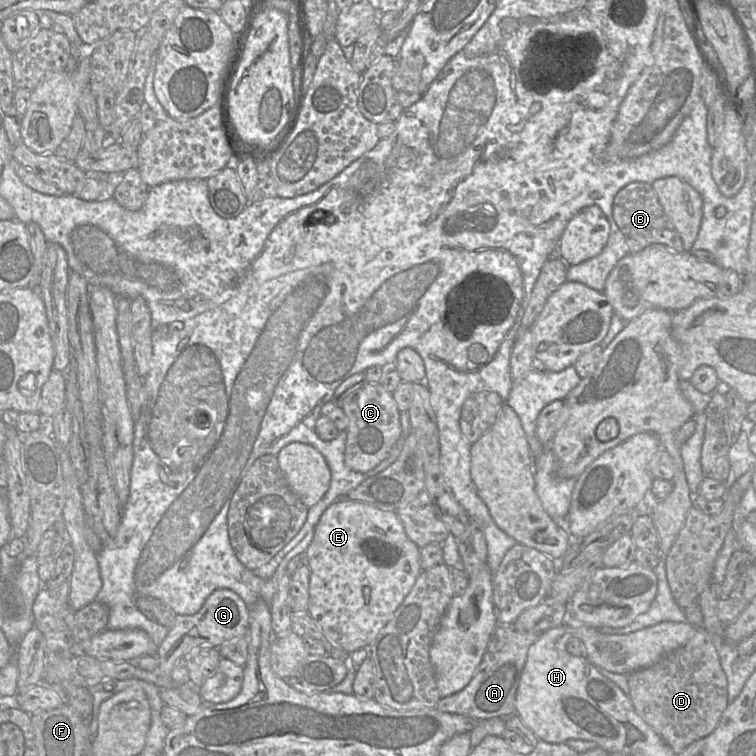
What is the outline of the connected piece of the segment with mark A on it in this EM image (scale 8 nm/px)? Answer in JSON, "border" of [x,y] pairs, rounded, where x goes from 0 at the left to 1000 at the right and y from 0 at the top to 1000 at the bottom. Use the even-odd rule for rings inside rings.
{"border":[[[680,824],[661,825],[649,839],[644,858],[624,898],[607,915],[583,922],[575,937],[585,942],[607,944],[628,952],[683,946],[681,925],[701,854],[720,835],[692,835]]]}

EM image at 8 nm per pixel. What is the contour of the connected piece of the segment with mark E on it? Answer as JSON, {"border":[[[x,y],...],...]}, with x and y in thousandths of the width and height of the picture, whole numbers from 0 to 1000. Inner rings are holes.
{"border":[[[459,659],[443,663],[429,676],[403,731],[410,753],[407,812],[439,851],[462,865],[488,854],[517,820],[558,757],[556,724],[541,713],[524,677]]]}

